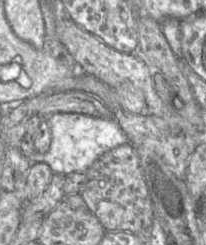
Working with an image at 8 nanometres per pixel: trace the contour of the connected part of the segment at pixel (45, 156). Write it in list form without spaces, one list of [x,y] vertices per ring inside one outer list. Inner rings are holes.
[[[54,113],[47,118],[51,130],[51,144],[46,153],[34,152],[27,157],[31,163],[44,162],[53,173],[68,175],[86,172],[105,152],[129,142],[114,118],[97,118],[80,113]]]

